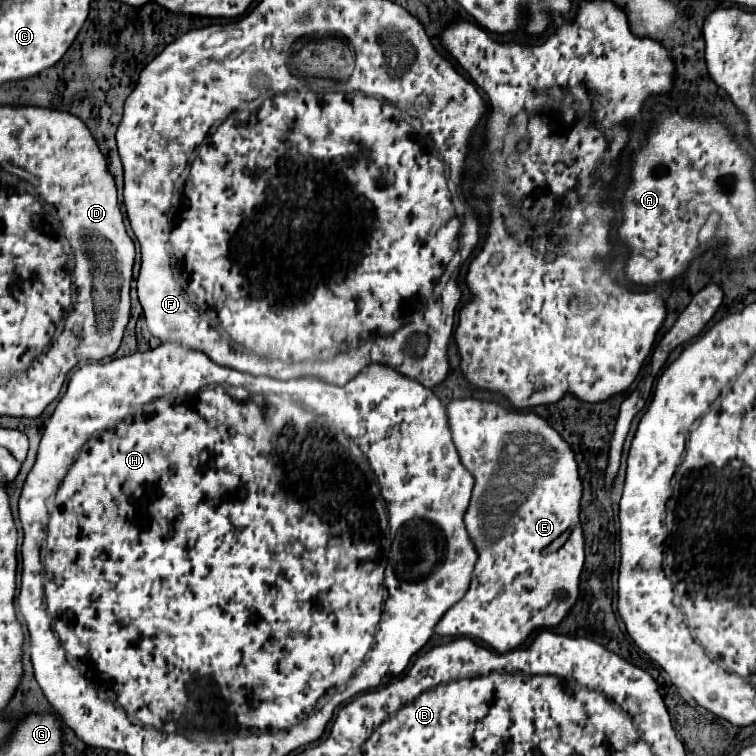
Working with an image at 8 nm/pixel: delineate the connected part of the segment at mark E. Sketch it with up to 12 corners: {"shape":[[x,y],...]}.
{"shape":[[447,404],[479,558],[435,626],[499,654],[579,600],[575,452],[535,410]]}

